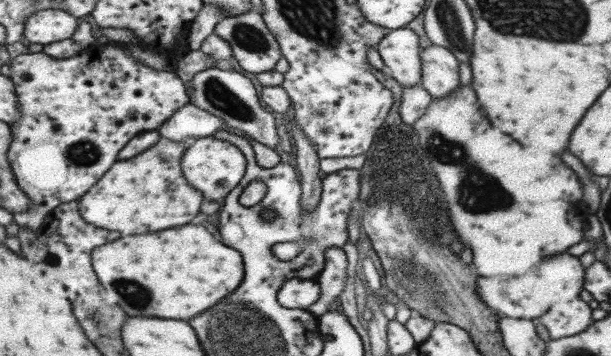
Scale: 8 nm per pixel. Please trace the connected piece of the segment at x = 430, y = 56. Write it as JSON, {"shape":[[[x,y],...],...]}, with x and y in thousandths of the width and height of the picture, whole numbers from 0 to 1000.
{"shape":[[[705,126],[686,149],[689,242],[707,278],[725,278],[753,242],[751,174],[732,138]]]}

